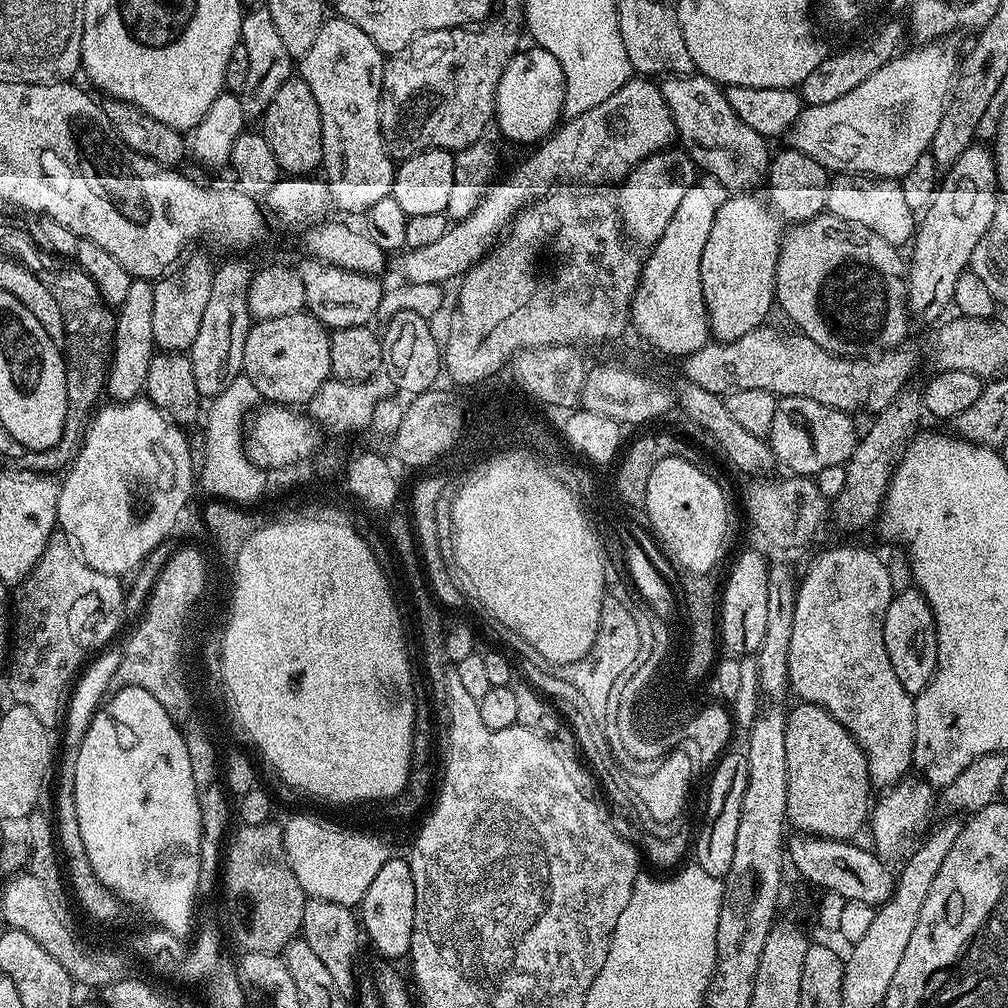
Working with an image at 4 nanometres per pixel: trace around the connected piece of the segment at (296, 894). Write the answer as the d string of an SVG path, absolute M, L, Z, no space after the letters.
M279 823L246 824L237 827L237 832L231 833L226 844L226 856L228 861L224 864L224 888L232 896L244 900L244 904L236 904L226 922L227 931L232 931L232 940L244 952L261 952L271 956L283 953L284 947L290 941L301 935L302 910L306 899L302 886L298 886L298 878L288 865L288 859L284 853L284 834Z

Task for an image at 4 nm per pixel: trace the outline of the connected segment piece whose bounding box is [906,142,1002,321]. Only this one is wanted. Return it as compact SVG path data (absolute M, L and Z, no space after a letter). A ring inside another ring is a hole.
M973 142L966 154L943 173L931 206L919 217L916 235L910 244L912 260L910 256L906 264L908 311L913 317L939 321L945 315L944 307L949 307L954 298L954 285L971 265L974 246L990 230L990 222L994 222L994 214L1001 204L993 149Z

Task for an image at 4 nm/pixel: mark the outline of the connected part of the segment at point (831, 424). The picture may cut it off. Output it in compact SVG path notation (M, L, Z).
M782 396L776 401L774 410L774 426L770 426L770 434L766 437L772 455L781 465L788 467L789 473L797 476L815 477L817 472L826 470L826 466L845 465L854 454L858 441L856 424L847 412L839 412L830 406L822 406L822 402L814 402L814 398L798 398L797 396Z

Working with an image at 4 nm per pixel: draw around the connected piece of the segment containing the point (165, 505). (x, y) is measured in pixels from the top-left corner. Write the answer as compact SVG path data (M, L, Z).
M146 398L108 402L97 411L82 454L76 456L64 476L68 477L60 484L56 515L59 531L74 541L79 555L91 568L118 577L123 577L124 572L135 573L150 550L173 535L176 519L192 496L192 484L194 488L192 448L184 432L181 425L169 420Z

